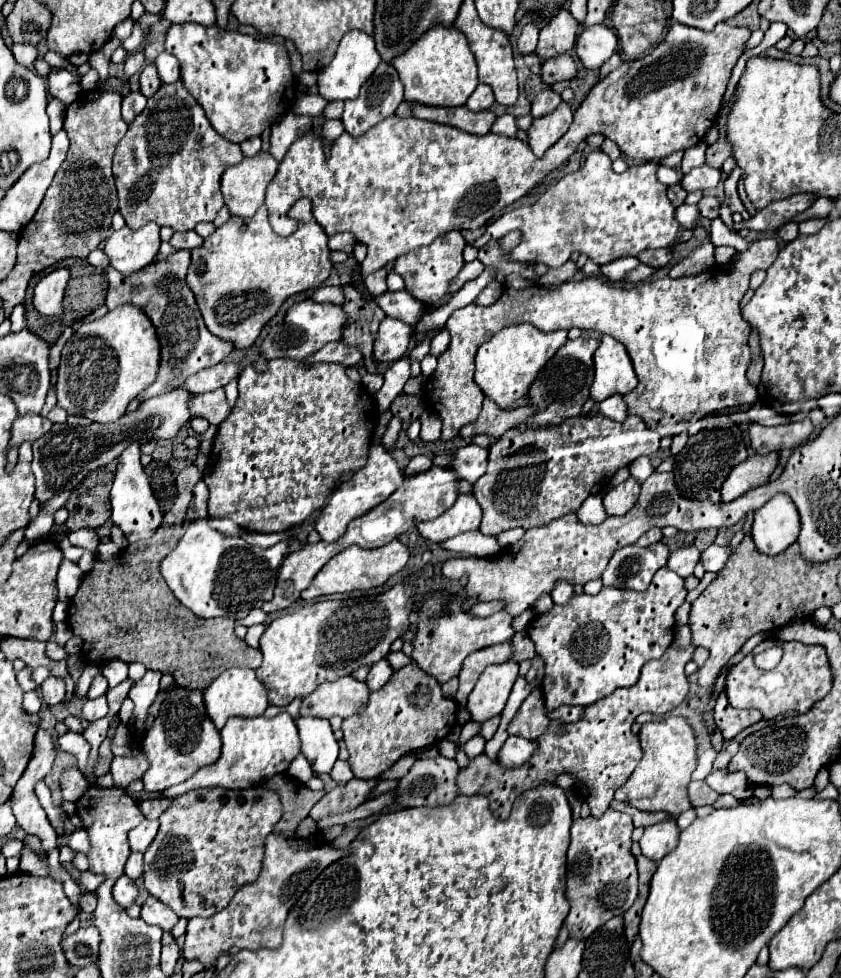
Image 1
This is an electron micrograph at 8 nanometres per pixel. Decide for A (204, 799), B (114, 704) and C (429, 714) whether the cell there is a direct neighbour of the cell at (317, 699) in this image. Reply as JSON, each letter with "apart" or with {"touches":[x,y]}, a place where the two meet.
{"A":"apart","B":"apart","C":{"touches":[361,709]}}

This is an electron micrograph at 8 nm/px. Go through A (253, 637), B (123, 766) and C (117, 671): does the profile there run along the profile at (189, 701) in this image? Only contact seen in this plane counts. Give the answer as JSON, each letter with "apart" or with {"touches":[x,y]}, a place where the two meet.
{"A":"apart","B":{"touches":[147,762]},"C":"apart"}

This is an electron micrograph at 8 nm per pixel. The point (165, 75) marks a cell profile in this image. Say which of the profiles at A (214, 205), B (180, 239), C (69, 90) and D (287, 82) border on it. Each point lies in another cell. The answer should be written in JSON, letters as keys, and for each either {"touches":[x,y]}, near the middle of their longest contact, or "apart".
{"A":{"touches":[172,82]},"B":"apart","C":"apart","D":{"touches":[177,60]}}

